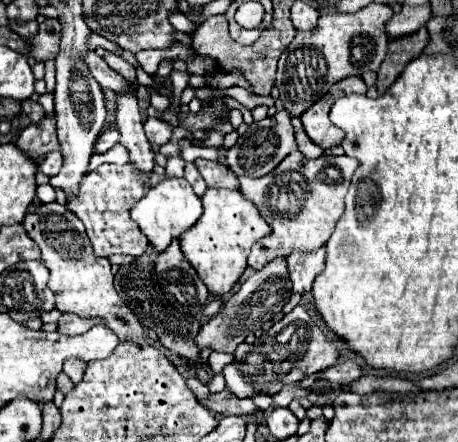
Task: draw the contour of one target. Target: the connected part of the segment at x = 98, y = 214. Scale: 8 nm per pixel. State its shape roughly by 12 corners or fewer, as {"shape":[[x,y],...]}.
{"shape":[[130,162],[84,176],[68,208],[96,256],[144,254],[130,218],[146,186]]}

